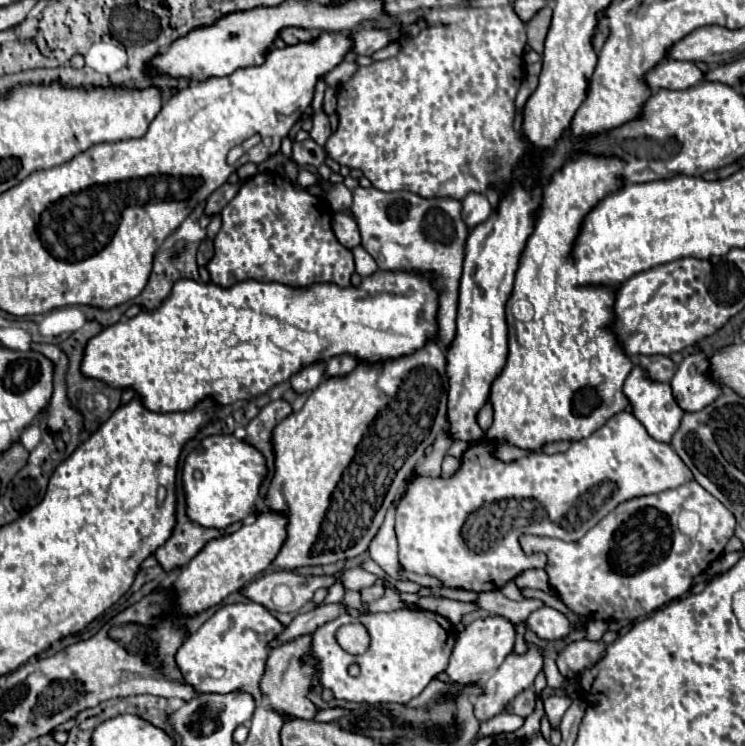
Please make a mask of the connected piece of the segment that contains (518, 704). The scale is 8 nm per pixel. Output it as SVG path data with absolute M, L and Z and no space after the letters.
M532 689L522 691L512 701L512 713L520 715L520 717L528 717L530 713L534 713L534 709L536 709L536 693Z

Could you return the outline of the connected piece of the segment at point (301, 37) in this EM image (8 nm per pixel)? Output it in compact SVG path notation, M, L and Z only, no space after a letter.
M290 27L290 29L282 29L282 33L278 33L280 39L288 45L296 45L300 41L310 41L316 33L308 31L308 29L298 29L298 27Z

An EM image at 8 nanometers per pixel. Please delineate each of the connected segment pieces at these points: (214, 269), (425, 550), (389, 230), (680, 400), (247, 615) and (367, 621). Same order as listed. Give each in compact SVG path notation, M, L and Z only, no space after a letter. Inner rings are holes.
M256 173L246 179L236 197L222 209L222 227L214 239L210 277L220 287L236 281L258 279L306 287L312 283L350 285L354 257L332 233L326 201L306 191L296 191L278 173Z
M616 413L604 427L600 427L598 431L594 431L590 437L586 439L580 439L580 441L574 441L570 445L570 449L566 453L558 453L558 455L546 455L546 453L530 453L518 461L512 461L512 463L502 463L500 459L496 459L492 455L494 451L494 441L486 441L486 443L472 443L468 447L468 451L464 453L462 457L462 467L456 475L452 475L450 479L442 479L442 477L436 477L436 479L430 479L430 477L420 477L412 483L410 491L406 493L406 497L400 501L398 509L396 509L396 537L398 537L398 559L400 559L400 567L404 567L406 571L412 571L412 573L418 573L418 575L430 575L430 577L436 577L440 579L440 583L444 587L452 587L452 589L466 589L466 591L476 591L476 593L482 593L482 591L496 591L496 589L502 589L508 581L512 581L516 575L520 575L522 571L526 569L536 569L536 567L544 567L546 565L546 555L544 553L538 553L538 555L526 555L520 547L520 535L538 535L538 537L556 537L556 539L562 539L562 541L576 541L580 537L586 535L588 529L592 529L602 517L606 517L612 509L616 509L620 503L628 501L628 499L634 499L634 497L642 497L642 495L652 495L652 493L660 493L664 489L674 489L686 481L692 479L692 473L690 469L682 463L682 459L678 457L678 453L674 453L674 449L666 443L660 443L660 441L654 441L646 429L642 429L642 425L638 425L638 421L634 421L634 415L632 413ZM504 499L536 499L540 505L502 505L502 507L496 507L498 501L504 501ZM494 505L494 519L490 521L484 521L484 507L490 507Z
M356 187L352 191L354 203L352 203L352 217L362 233L362 247L374 257L380 269L390 271L422 271L434 275L436 287L442 289L440 293L440 309L438 309L438 325L440 325L440 341L444 347L448 347L456 333L456 305L458 305L458 283L462 275L462 261L464 261L464 245L468 237L468 227L462 221L462 203L456 199L422 199L414 193L400 191L400 193L384 193L374 187L364 189Z
M698 351L686 357L670 381L676 403L682 411L694 413L710 405L722 389L708 377L708 355Z
M248 601L224 605L196 633L188 635L174 659L184 683L194 687L196 693L230 693L242 689L258 701L262 695L260 677L264 673L266 657L270 655L266 643L282 629L284 625L280 625L278 619L274 619L274 615L258 603Z
M396 609L396 611L388 611L388 613L372 613L372 615L358 615L352 617L348 613L342 613L338 619L322 625L316 629L316 633L312 635L312 645L310 651L302 657L304 663L314 663L316 671L318 671L318 683L312 685L314 693L322 693L324 689L330 689L334 699L346 699L346 701L356 701L356 703L408 703L410 699L414 699L416 695L420 695L424 691L424 687L446 669L452 649L456 643L456 627L442 615L432 613L432 611L424 611L424 609ZM354 619L358 619L360 623L366 625L368 633L370 633L370 649L364 655L350 655L346 651L342 651L342 647L336 643L334 637L334 625L346 625L352 623ZM350 665L358 665L360 667L360 675L352 677L348 673Z

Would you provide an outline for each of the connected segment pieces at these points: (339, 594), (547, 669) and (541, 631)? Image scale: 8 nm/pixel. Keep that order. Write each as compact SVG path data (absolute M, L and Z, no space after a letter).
M336 583L334 587L330 587L330 589L328 589L328 595L326 595L326 599L324 599L320 605L338 603L338 601L342 601L342 597L344 597L344 587L342 587L340 583Z
M544 653L544 667L542 667L542 671L544 671L544 675L546 675L546 683L548 683L548 687L558 689L558 687L562 685L564 677L560 675L560 671L558 671L558 667L556 667L556 661L550 659L546 653Z
M540 607L538 611L534 611L526 619L526 627L534 631L540 639L546 639L546 641L564 639L572 631L568 619L552 607Z

